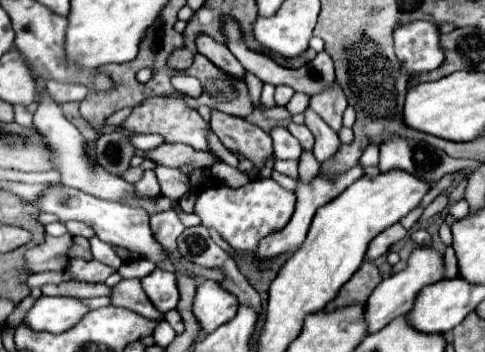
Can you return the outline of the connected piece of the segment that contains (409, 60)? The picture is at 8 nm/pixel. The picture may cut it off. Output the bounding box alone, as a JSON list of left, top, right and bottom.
[395,20,443,74]

